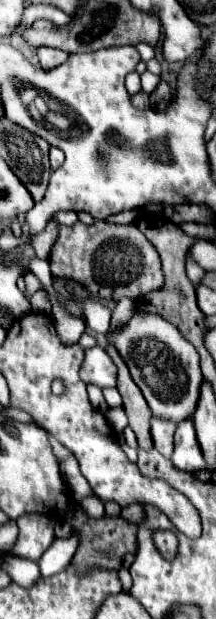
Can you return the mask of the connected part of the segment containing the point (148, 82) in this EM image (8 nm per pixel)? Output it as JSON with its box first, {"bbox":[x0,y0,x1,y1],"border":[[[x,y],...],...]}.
{"bbox":[141,71,161,95],"border":[[[145,71],[143,75],[141,75],[141,83],[143,83],[143,91],[147,93],[147,95],[151,95],[155,89],[157,89],[157,83],[159,83],[161,79],[159,79],[159,75],[153,75],[153,73],[149,73],[149,71]]]}

